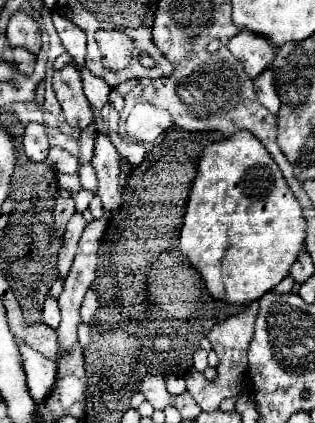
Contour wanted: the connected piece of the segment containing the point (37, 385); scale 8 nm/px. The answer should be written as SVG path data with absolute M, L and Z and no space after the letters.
M19 342L19 352L21 352L21 364L23 364L23 372L27 378L27 388L29 388L31 398L35 402L39 402L41 398L45 400L45 396L51 392L55 384L57 364L47 360L39 352L31 350L25 342Z

